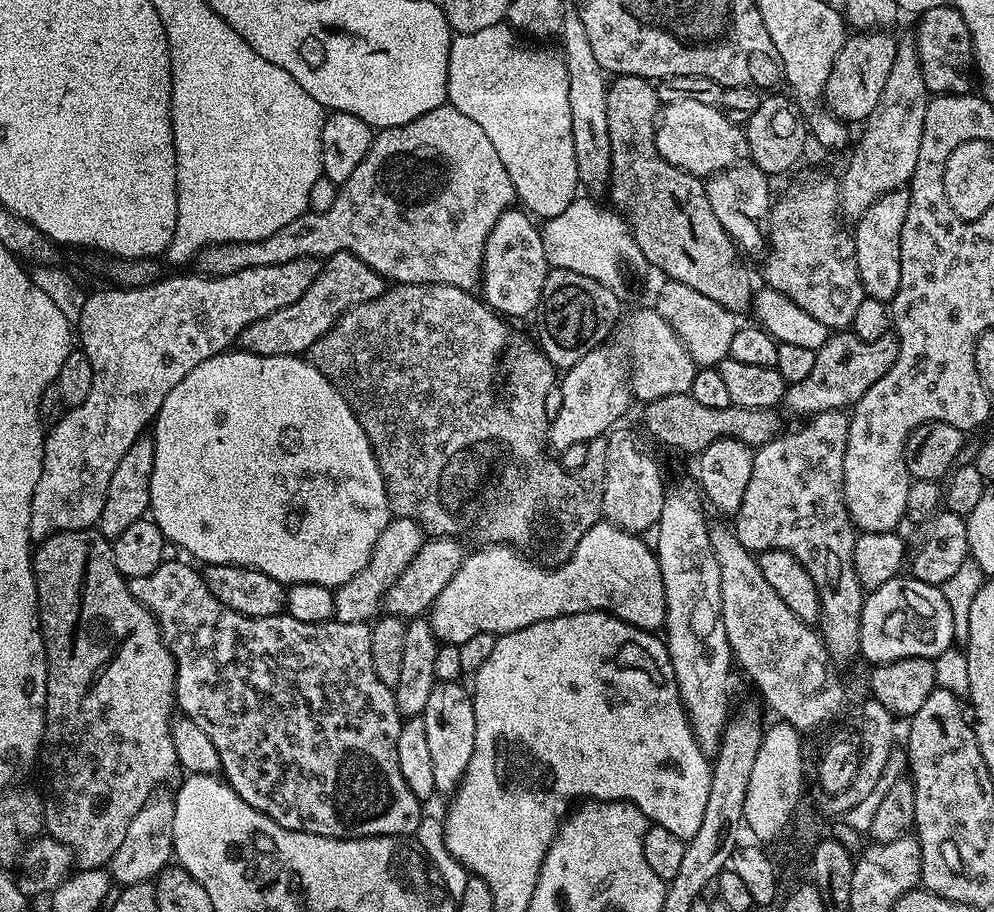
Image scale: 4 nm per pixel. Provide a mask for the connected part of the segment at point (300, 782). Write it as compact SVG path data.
M172 558L165 559L158 570L154 570L154 574L145 574L142 578L128 581L128 589L160 624L160 637L176 663L175 707L183 715L189 716L194 726L198 726L198 730L210 738L210 742L214 742L214 750L218 750L220 759L220 772L226 783L246 803L254 806L254 810L266 814L286 830L338 836L342 840L367 836L415 837L415 832L420 828L422 801L416 797L414 790L410 790L410 786L406 786L406 778L402 778L402 769L398 766L398 734L402 717L395 691L388 688L386 682L378 678L378 674L374 674L374 658L370 658L371 627L368 624L338 622L334 618L326 622L298 622L298 618L287 614L266 618L243 616L230 610L230 606L222 606L222 602L210 594L203 575L199 571L195 572L191 563L188 564Z

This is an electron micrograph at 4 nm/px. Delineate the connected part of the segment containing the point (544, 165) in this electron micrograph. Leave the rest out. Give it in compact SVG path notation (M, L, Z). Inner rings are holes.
M504 22L486 26L486 30L453 35L448 51L447 103L466 114L466 118L478 122L486 138L494 142L494 150L498 150L498 158L502 158L510 182L514 182L517 201L533 217L549 218L570 206L578 196L576 188L580 184L570 126L570 78L566 76L566 62L559 51L523 48L519 39L521 37Z

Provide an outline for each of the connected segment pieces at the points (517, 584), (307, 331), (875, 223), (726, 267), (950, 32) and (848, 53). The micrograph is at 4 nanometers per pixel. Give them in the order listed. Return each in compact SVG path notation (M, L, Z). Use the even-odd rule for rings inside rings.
M601 522L586 530L579 546L559 566L545 566L507 544L480 546L484 548L473 556L465 555L458 574L446 582L446 588L431 606L430 623L436 639L445 645L460 645L466 638L474 638L474 634L513 632L534 622L579 612L608 612L643 632L655 633L664 627L666 598L655 551L640 540L643 539L637 533L623 532L618 526Z
M335 252L323 261L314 282L310 282L306 294L302 294L298 302L290 302L290 306L282 306L274 310L274 314L266 314L266 318L258 318L258 322L246 326L238 339L239 347L259 356L299 356L307 353L314 342L330 331L342 314L346 314L346 310L378 298L385 287L384 277L366 266L366 262L349 252Z
M904 188L883 192L855 221L852 232L854 250L858 258L858 278L862 278L865 296L890 302L898 294L898 282L902 279L902 226L906 222L906 210L910 210L910 198Z
M616 76L609 83L606 122L610 128L612 174L606 192L612 195L611 207L626 217L633 240L644 255L646 265L665 272L663 275L667 279L677 280L698 290L698 294L706 294L706 298L714 298L714 302L726 310L737 314L747 313L753 307L752 276L744 265L745 257L714 215L710 198L706 198L705 181L678 166L670 166L670 162L658 154L656 121L661 107L662 101L653 81L643 80L640 76Z
M945 4L923 9L919 16L920 21L916 24L914 39L918 50L918 62L922 66L922 78L926 82L929 93L953 96L971 93L974 88L974 61L972 58L972 35L970 26L966 26L966 18L962 18L962 14L958 14L958 10Z
M860 30L857 36L849 35L842 50L834 58L834 66L826 78L823 107L838 120L863 122L878 106L882 90L886 90L886 78L890 78L890 66L894 66L897 37L887 36L884 30Z

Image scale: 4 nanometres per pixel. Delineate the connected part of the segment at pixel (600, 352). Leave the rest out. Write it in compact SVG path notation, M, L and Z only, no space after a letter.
M601 346L590 350L574 366L563 373L558 387L562 394L562 406L558 416L548 425L547 447L559 454L566 446L588 444L615 429L616 424L624 416L628 403L633 403L630 368L625 357L620 356L609 346Z

